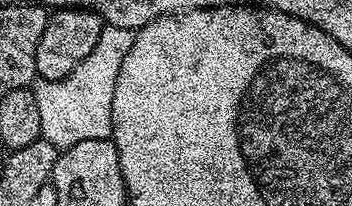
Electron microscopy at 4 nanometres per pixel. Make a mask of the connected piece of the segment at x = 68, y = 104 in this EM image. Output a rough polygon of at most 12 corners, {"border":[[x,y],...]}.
{"border":[[103,26],[63,79],[33,88],[60,149],[112,136],[112,93],[136,31]]}

